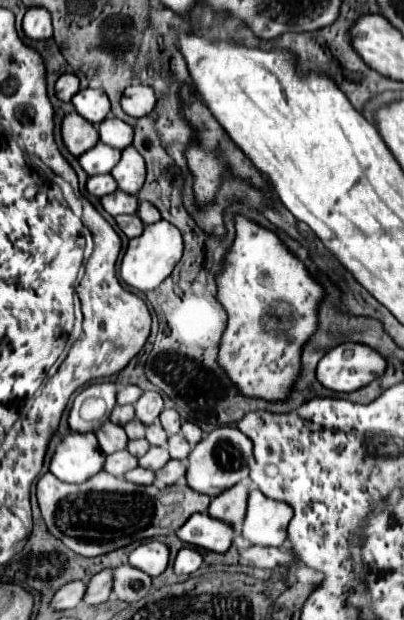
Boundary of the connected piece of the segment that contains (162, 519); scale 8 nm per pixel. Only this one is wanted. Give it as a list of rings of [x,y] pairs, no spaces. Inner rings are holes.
[[[107,471],[97,473],[81,485],[59,481],[53,473],[45,473],[37,481],[37,501],[49,533],[61,539],[69,549],[83,557],[97,557],[133,541],[143,541],[177,531],[193,513],[207,513],[209,495],[201,495],[185,484],[167,487],[167,503],[161,505],[157,497],[149,493],[161,493],[155,485],[135,485],[121,477],[113,477]]]

